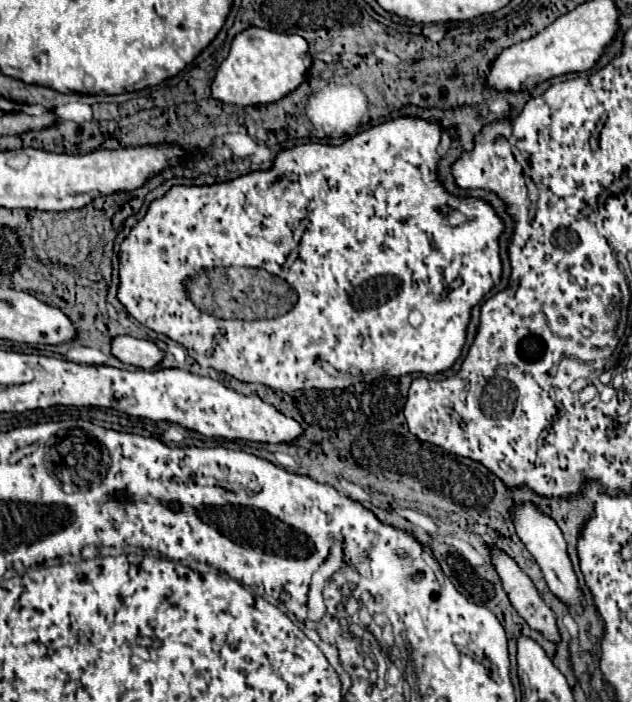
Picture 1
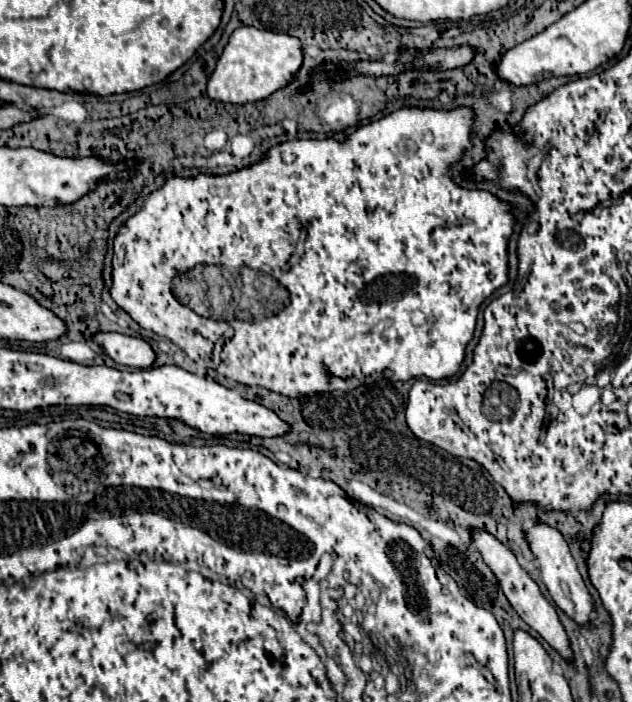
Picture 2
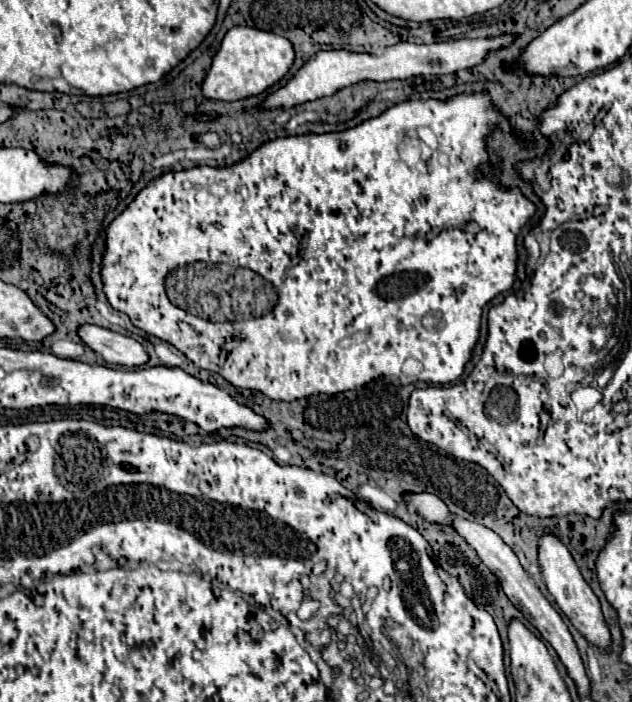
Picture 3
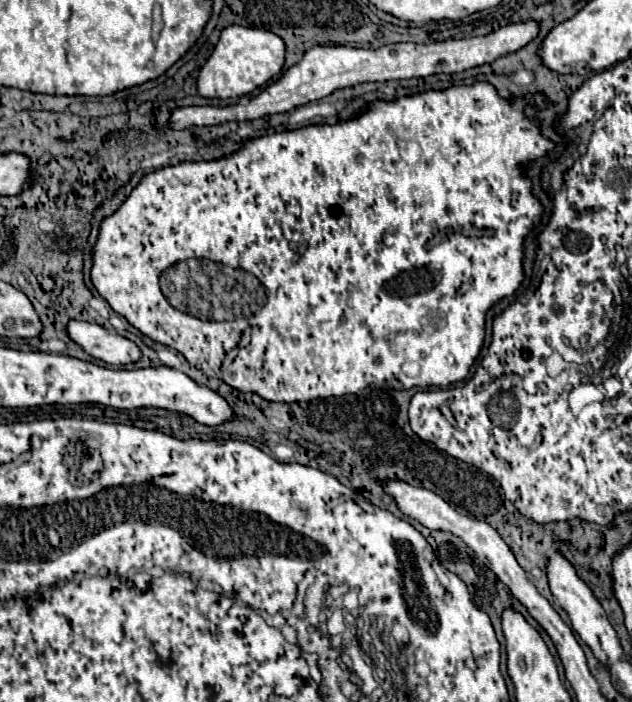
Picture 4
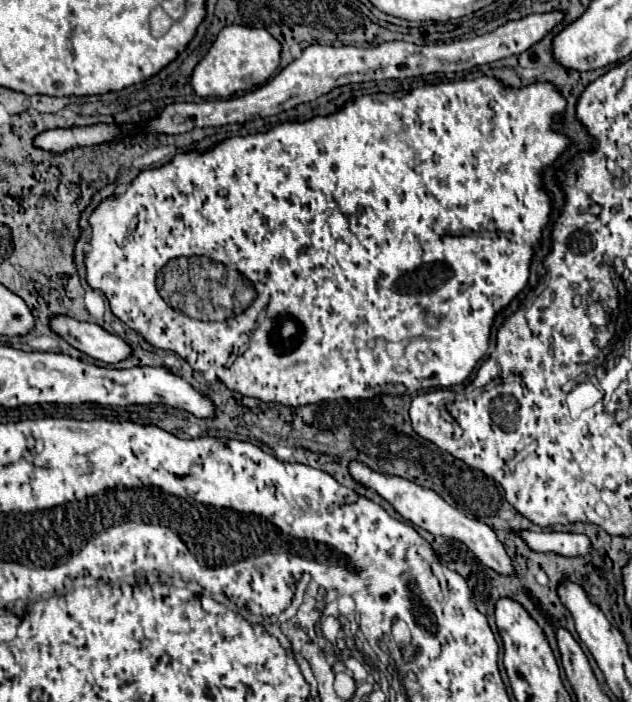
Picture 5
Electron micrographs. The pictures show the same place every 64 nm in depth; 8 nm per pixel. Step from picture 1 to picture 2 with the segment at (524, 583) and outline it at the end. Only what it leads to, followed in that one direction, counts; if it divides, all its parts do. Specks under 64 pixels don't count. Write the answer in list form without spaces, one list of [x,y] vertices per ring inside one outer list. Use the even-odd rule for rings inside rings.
[[[472,528],[472,530],[470,530],[470,536],[472,536],[474,548],[482,554],[486,566],[488,566],[488,568],[494,572],[494,576],[498,578],[500,588],[504,590],[508,602],[510,602],[512,608],[520,614],[520,618],[522,618],[530,628],[534,628],[564,660],[574,662],[574,652],[572,652],[572,648],[570,648],[568,634],[566,634],[566,630],[564,630],[564,626],[562,626],[562,622],[560,622],[560,618],[558,618],[558,614],[556,614],[556,608],[542,596],[538,584],[528,576],[528,572],[520,568],[516,556],[510,552],[510,548],[506,548],[506,546],[504,546],[500,540],[496,540],[490,532],[484,532],[484,530],[478,530],[478,528]]]

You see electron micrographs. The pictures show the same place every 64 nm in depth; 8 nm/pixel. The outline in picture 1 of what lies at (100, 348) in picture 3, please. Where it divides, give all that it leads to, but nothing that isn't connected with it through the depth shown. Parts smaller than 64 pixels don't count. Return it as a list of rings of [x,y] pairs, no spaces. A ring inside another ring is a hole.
[[[116,336],[112,338],[110,346],[112,346],[112,354],[120,362],[132,364],[144,370],[152,370],[164,358],[164,352],[150,340],[140,340],[132,336]]]

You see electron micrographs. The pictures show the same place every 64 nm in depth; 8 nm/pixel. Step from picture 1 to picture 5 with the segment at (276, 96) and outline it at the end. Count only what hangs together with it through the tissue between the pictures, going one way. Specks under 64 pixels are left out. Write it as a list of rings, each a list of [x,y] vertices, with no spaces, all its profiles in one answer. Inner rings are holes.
[[[232,24],[220,30],[206,56],[196,64],[190,84],[192,90],[202,98],[230,98],[264,84],[276,72],[278,64],[280,42],[270,32]]]

